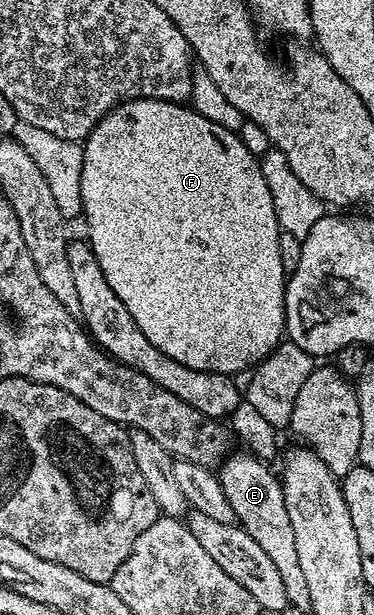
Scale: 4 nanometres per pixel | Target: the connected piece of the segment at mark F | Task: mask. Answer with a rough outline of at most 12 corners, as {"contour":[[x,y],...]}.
{"contour":[[151,97],[82,145],[82,217],[164,355],[286,332],[259,158]]}

